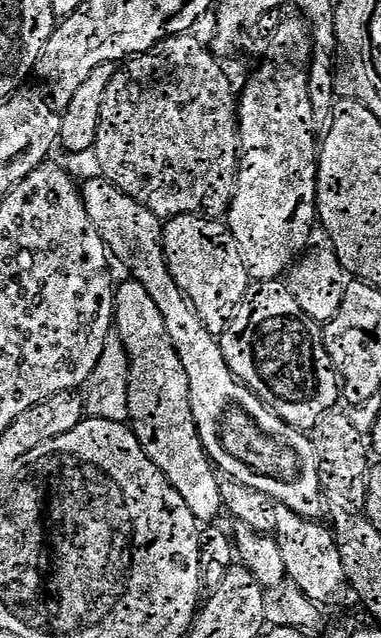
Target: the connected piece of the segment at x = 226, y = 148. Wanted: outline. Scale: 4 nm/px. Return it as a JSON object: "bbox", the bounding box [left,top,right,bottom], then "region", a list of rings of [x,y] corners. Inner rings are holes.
{"bbox":[96,36,239,220],"region":[[[194,36],[190,37],[186,46],[178,46],[178,50],[163,45],[161,48],[151,50],[149,54],[140,54],[129,59],[125,65],[115,70],[103,96],[101,123],[97,129],[96,141],[96,155],[106,181],[119,186],[125,194],[135,198],[144,208],[148,208],[163,220],[172,219],[177,214],[197,211],[202,197],[206,194],[206,182],[228,173],[231,169],[230,174],[235,169],[236,159],[239,157],[239,147],[236,145],[236,90],[230,87],[231,75],[217,58],[203,53],[199,39]]]}

